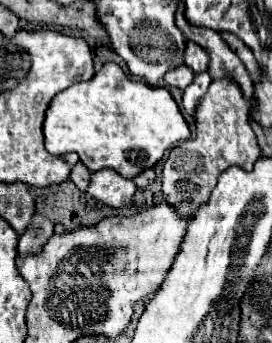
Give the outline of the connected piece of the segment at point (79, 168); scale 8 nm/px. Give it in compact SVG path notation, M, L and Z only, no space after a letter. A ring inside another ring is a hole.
M78 162L78 164L72 168L72 172L70 172L70 180L72 180L80 190L86 190L86 188L88 188L88 180L90 180L90 170L88 170L82 162Z

